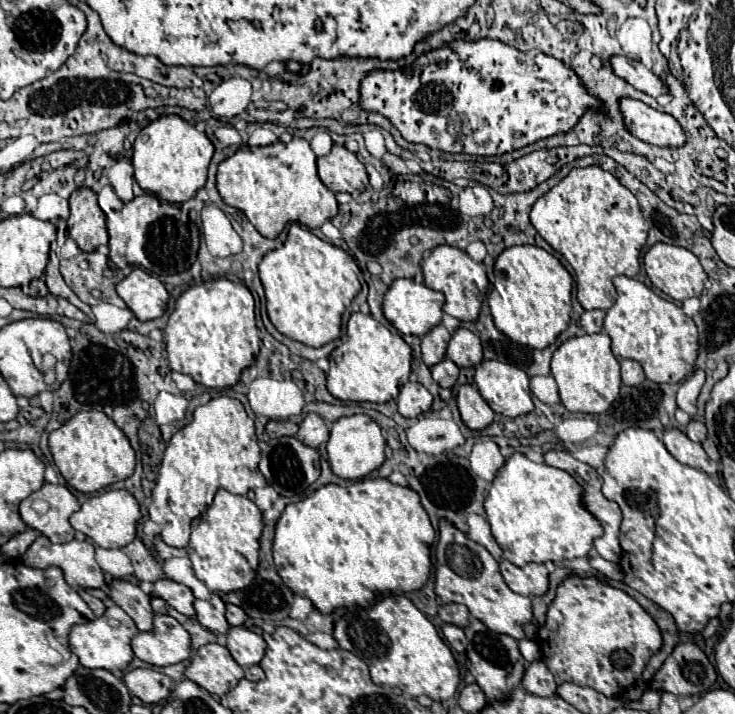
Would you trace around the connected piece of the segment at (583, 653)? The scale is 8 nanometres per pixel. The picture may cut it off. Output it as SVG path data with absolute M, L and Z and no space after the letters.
M569 574L557 586L557 594L549 604L547 620L537 632L537 644L541 648L541 660L545 660L545 666L549 668L549 672L553 672L557 684L573 682L577 686L595 688L609 698L619 698L641 678L649 658L661 650L663 638L655 620L623 590L613 588L595 576L581 578Z

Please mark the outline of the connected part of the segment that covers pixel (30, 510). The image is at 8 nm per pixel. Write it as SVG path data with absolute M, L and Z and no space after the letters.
M43 484L41 490L33 492L29 498L25 498L25 500L21 502L19 514L21 514L21 520L23 520L29 528L41 532L41 534L43 534L45 538L49 538L51 542L69 542L69 540L73 540L73 536L75 536L75 530L73 530L73 526L69 524L69 516L71 516L73 512L77 512L77 508L79 508L79 502L77 502L77 498L69 492L67 486L63 486L63 484Z

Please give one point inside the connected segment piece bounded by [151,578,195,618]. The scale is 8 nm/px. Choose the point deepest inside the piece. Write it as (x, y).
(178, 596)

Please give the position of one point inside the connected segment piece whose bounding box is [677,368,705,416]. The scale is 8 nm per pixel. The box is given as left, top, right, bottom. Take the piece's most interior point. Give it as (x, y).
(687, 396)

